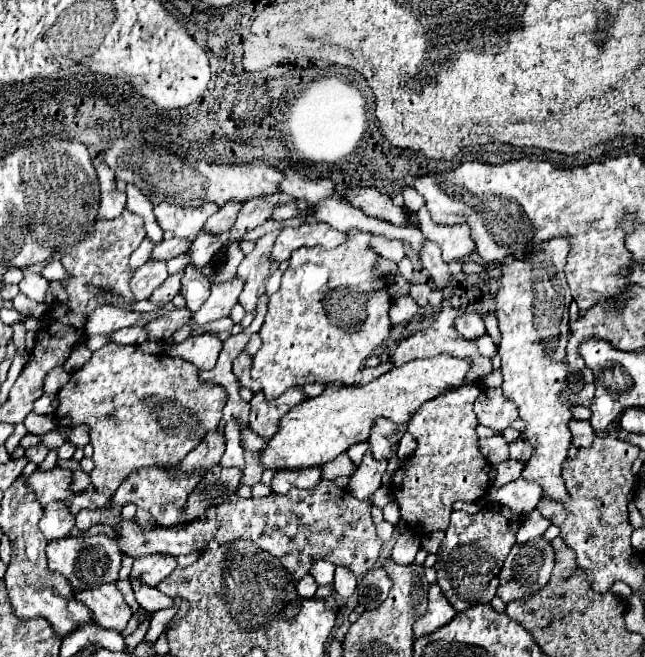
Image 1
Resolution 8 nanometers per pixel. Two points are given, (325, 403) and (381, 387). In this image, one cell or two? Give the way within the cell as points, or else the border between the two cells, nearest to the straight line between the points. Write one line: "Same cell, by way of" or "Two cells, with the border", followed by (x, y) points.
Same cell, by way of (353, 399)

